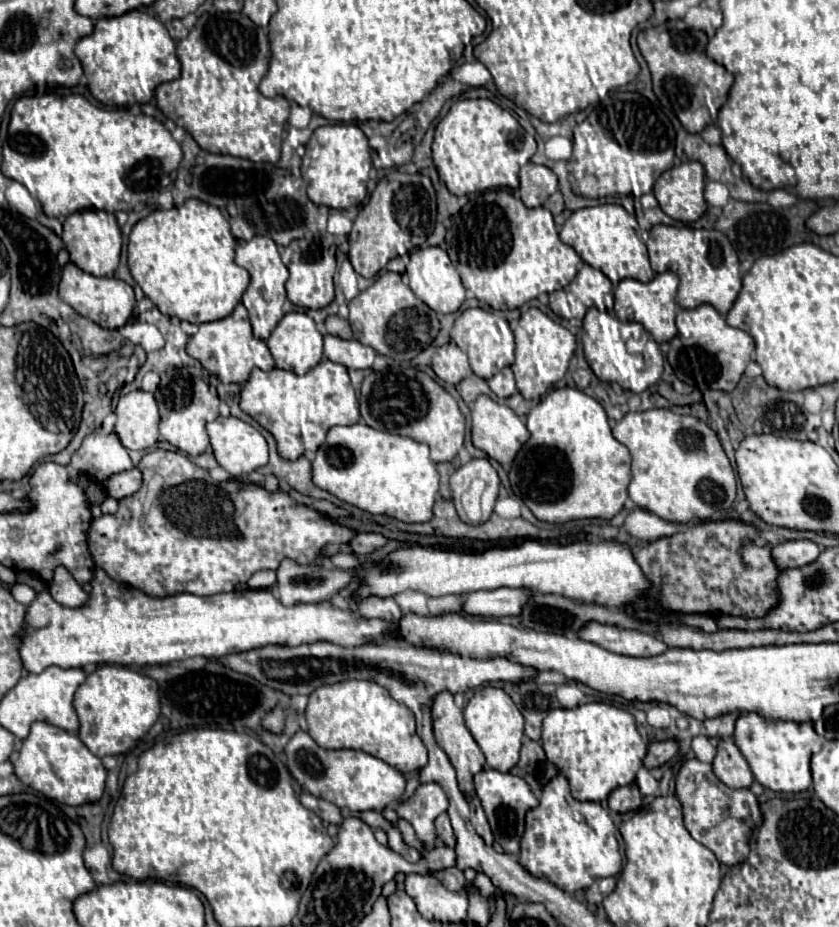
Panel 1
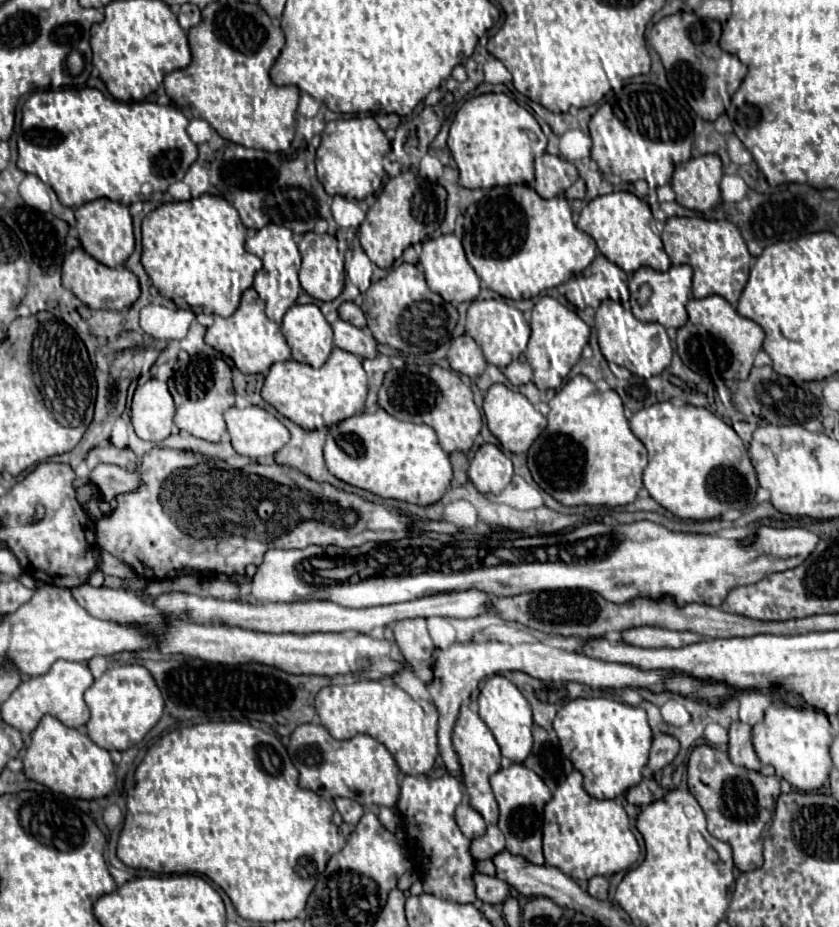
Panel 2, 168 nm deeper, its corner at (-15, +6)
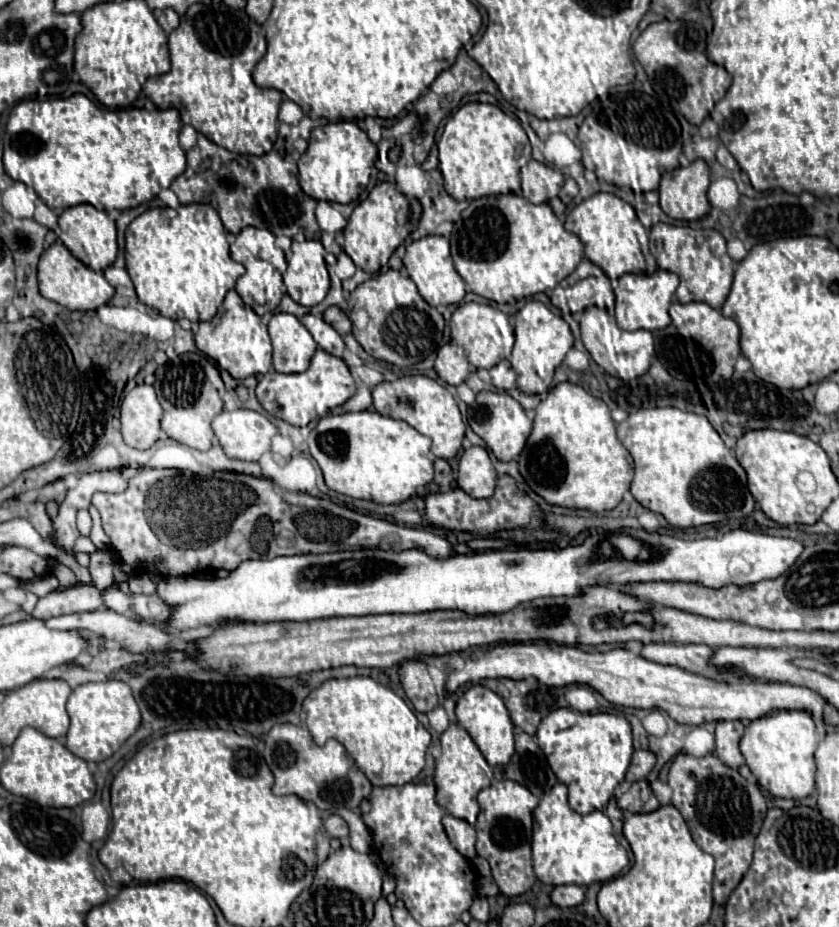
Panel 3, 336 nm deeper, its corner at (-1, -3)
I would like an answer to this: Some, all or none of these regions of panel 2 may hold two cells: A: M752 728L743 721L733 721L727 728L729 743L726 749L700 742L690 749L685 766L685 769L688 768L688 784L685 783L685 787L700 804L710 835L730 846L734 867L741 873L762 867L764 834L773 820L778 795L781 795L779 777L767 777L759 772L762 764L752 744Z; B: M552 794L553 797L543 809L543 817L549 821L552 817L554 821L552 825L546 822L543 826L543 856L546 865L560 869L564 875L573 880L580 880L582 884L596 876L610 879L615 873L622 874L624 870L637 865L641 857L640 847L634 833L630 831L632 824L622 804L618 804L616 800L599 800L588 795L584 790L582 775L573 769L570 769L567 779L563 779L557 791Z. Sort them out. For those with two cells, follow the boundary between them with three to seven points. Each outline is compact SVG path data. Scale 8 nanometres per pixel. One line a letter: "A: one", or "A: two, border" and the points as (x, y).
A: two, border (726, 749), (728, 757), (733, 762), (758, 771)
B: one

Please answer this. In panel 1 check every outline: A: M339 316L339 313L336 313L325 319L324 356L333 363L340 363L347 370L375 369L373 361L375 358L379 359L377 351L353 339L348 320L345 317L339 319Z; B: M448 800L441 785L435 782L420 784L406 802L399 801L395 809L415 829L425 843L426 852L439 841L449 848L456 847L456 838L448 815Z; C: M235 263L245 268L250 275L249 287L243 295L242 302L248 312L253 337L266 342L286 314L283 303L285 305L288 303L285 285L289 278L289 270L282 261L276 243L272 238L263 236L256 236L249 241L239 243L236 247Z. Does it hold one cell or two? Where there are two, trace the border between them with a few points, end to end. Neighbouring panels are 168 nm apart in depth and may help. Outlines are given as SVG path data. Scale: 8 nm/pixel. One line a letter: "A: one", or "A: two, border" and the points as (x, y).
A: two, border (324, 333), (340, 338), (351, 338)
B: two, border (447, 812), (442, 812), (433, 822), (434, 832), (438, 840)
C: one

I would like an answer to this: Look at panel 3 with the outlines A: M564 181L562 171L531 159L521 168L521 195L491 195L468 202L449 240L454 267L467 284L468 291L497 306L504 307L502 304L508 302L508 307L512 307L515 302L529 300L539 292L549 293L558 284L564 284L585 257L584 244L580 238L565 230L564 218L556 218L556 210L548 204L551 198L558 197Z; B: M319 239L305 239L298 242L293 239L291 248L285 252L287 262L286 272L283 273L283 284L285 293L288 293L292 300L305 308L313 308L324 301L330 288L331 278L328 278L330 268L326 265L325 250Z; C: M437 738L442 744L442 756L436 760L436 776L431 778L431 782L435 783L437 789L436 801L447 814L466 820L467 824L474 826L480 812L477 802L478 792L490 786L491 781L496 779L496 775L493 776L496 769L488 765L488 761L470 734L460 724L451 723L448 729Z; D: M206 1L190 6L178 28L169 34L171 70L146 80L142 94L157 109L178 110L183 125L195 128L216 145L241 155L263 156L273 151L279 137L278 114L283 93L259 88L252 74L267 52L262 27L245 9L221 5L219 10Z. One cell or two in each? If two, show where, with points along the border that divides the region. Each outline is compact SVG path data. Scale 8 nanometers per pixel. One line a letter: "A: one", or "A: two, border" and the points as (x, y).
A: two, border (522, 194), (532, 203), (547, 203)
B: one
C: one
D: one

